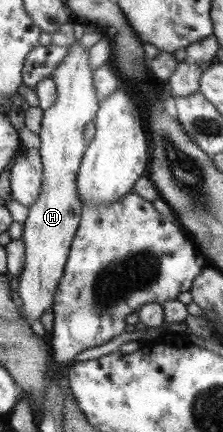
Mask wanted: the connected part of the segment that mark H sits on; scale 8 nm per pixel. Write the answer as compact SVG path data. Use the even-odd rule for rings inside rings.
M73 43L62 58L59 66L51 69L50 77L56 86L55 102L42 111L38 132L40 161L43 163L43 180L40 194L23 221L21 242L24 244L24 263L19 273L17 293L25 319L32 324L43 317L46 310L52 309L56 288L64 274L68 260L69 244L76 234L80 222L82 202L76 186L77 172L88 146L83 138L87 122L96 116L97 99L93 90L92 70L87 64L87 51Z

